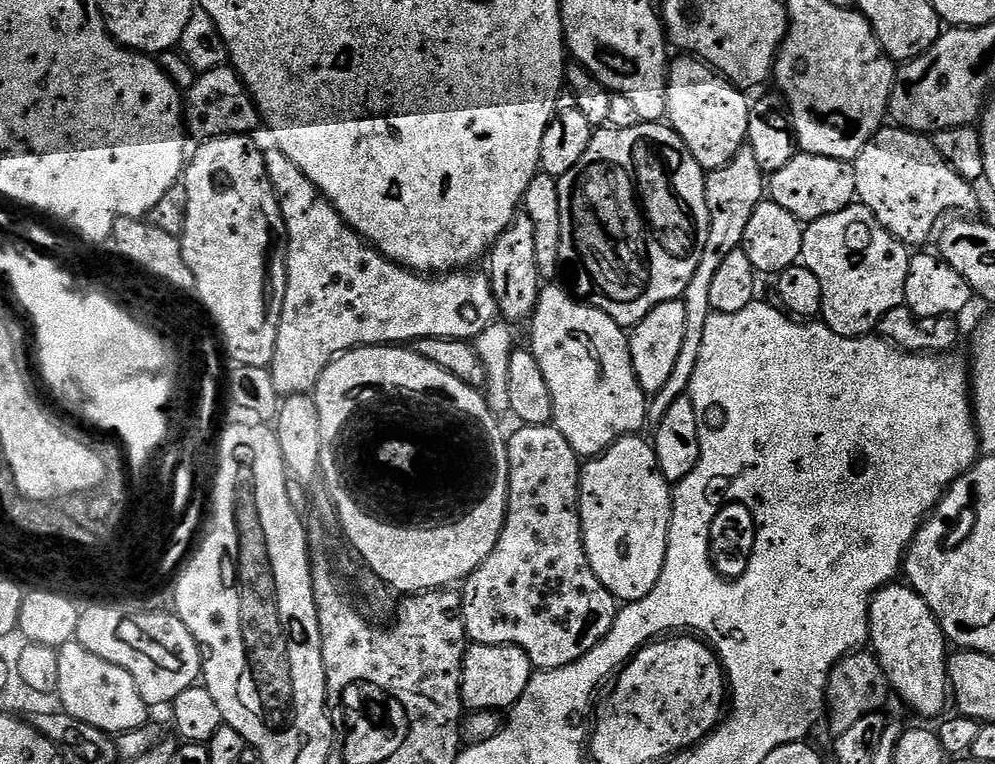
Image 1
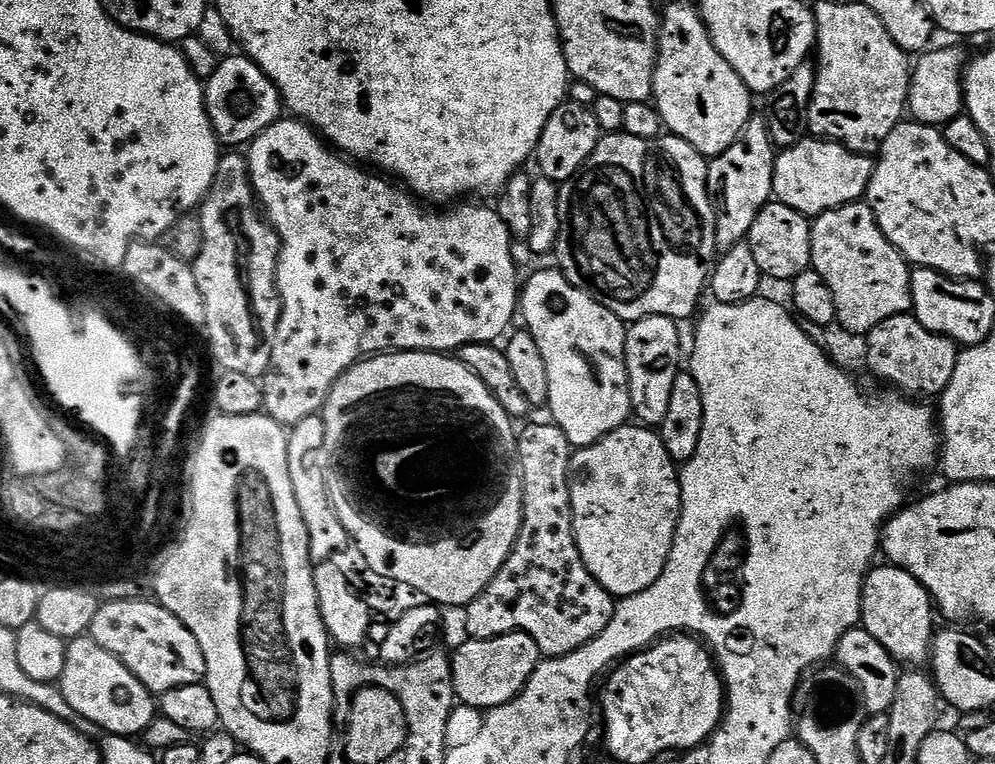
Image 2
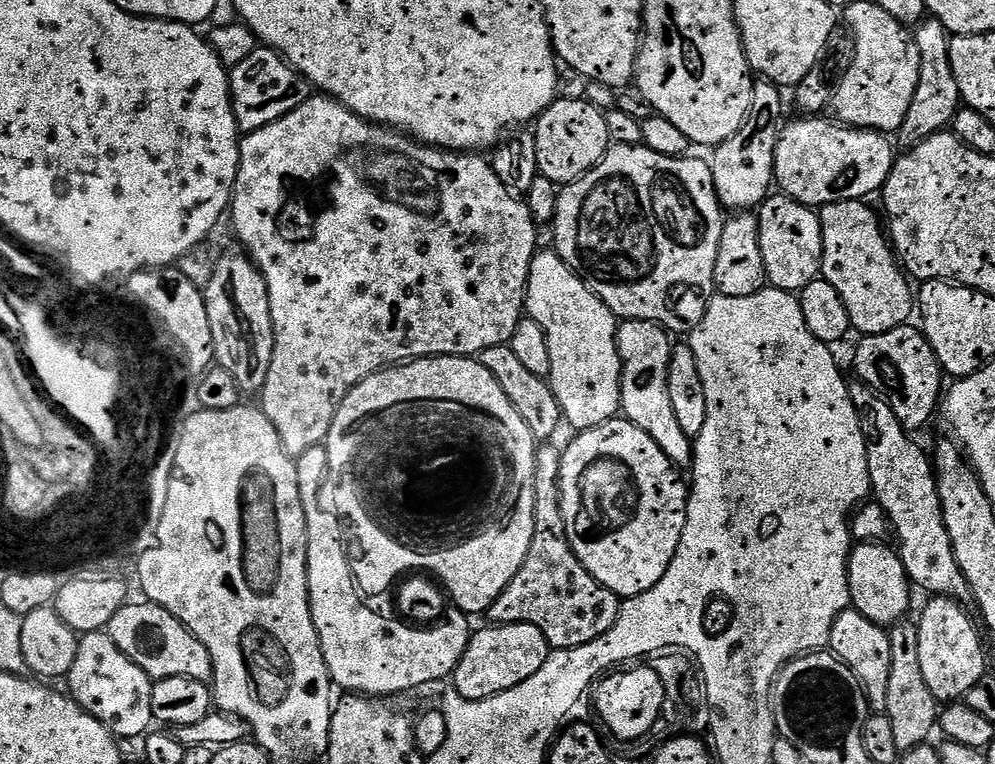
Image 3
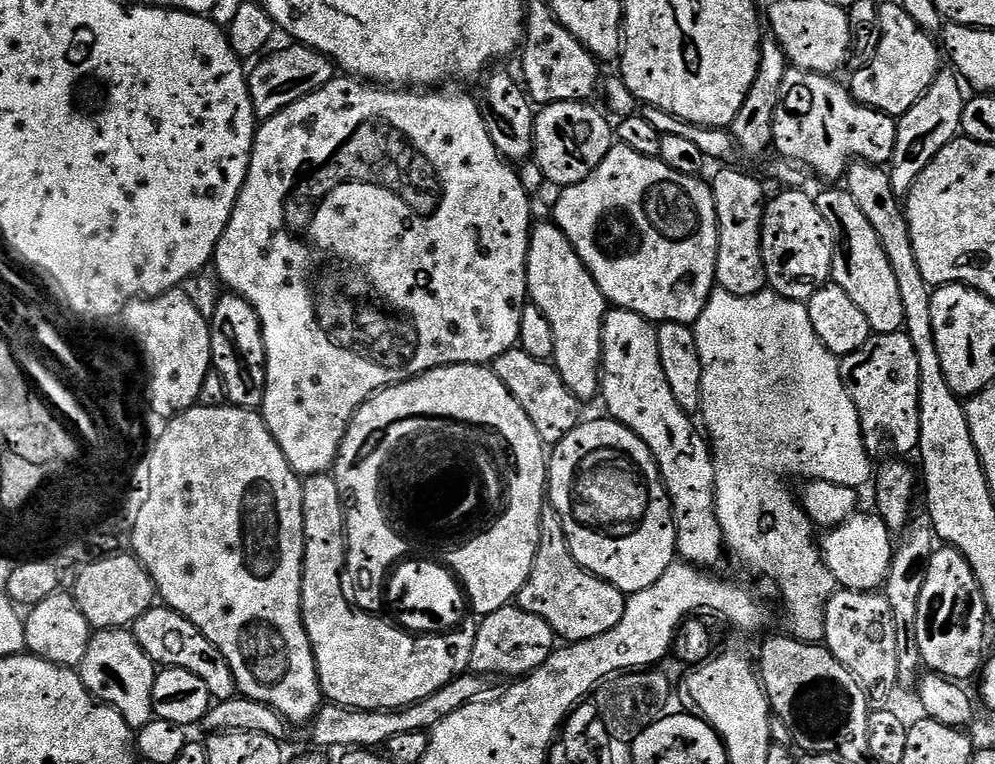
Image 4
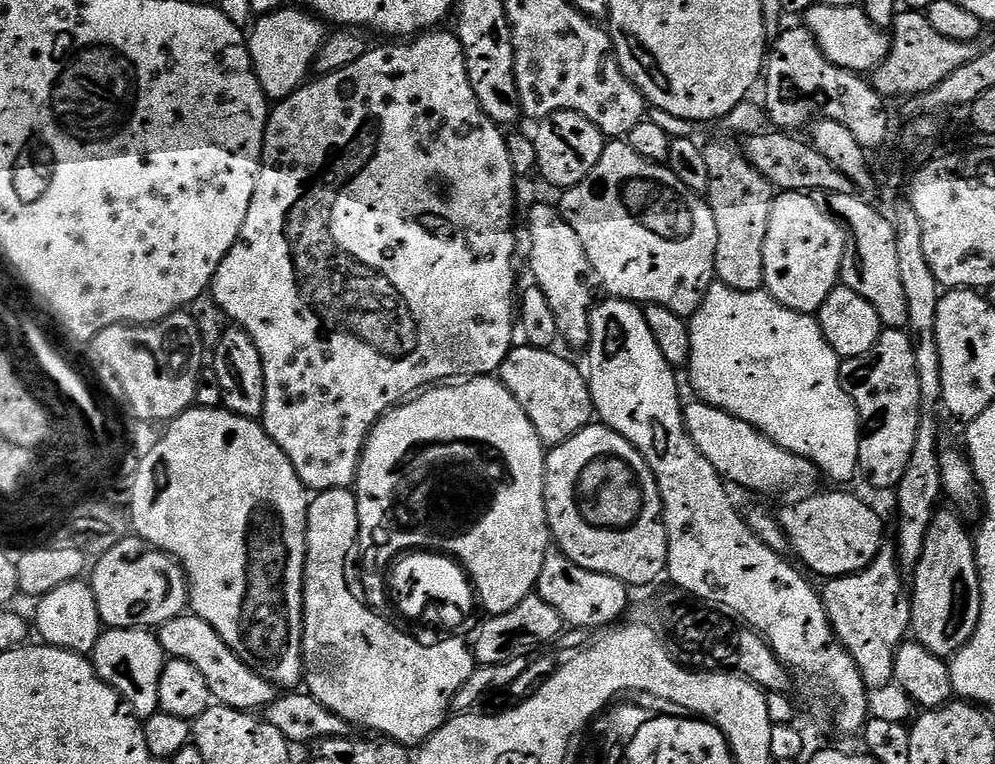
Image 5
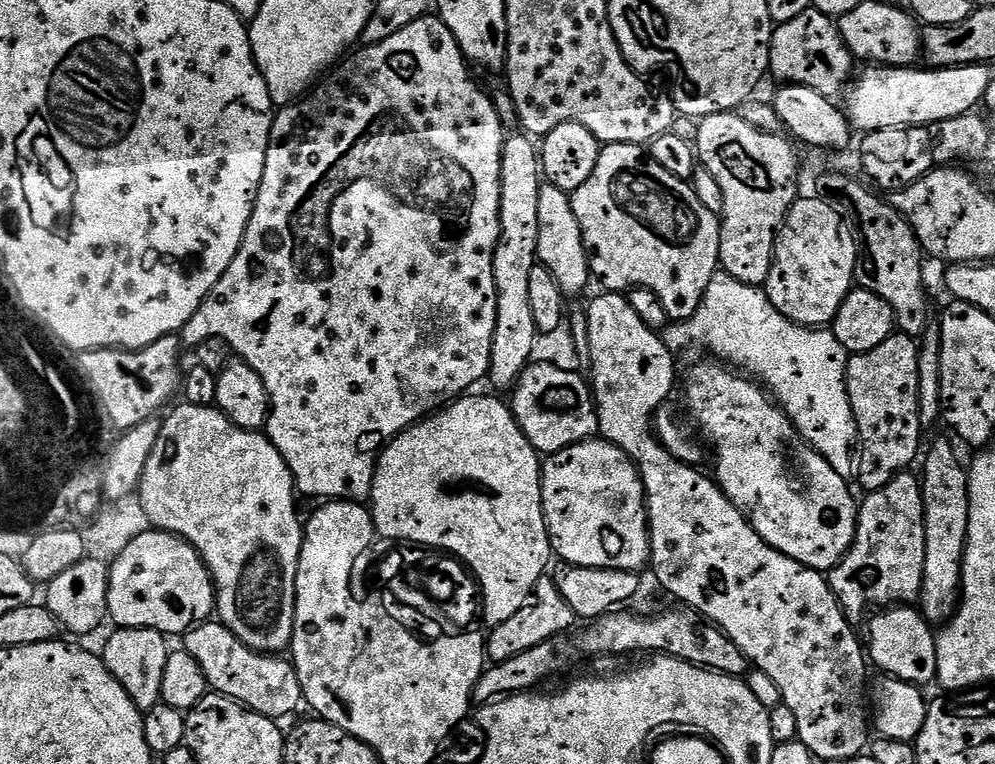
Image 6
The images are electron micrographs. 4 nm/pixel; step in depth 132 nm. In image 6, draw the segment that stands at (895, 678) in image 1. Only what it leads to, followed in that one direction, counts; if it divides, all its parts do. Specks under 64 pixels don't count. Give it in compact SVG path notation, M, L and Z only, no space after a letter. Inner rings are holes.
M708 360L694 365L685 376L683 373L682 388L684 384L684 400L701 434L716 451L716 484L724 491L726 498L740 508L752 524L752 529L770 546L774 546L774 550L794 558L807 568L813 568L815 572L827 573L840 563L856 537L858 500L848 489L849 481L839 476L834 466L830 466L826 458L818 455L800 437L800 431L793 426L784 409L755 379L723 363Z

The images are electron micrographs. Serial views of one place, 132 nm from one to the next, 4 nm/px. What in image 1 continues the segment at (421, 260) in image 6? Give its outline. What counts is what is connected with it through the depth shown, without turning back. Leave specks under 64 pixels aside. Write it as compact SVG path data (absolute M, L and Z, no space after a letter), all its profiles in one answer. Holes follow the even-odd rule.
M275 150L265 151L264 161L266 170L270 174L270 182L274 186L274 194L278 198L278 206L282 210L284 219L284 234L288 242L288 285L286 286L286 298L282 302L282 318L278 326L278 342L274 346L274 358L270 365L270 371L274 378L274 386L281 397L285 396L302 396L311 393L316 387L318 378L322 378L322 370L343 352L353 352L356 348L374 348L377 346L404 346L409 342L425 340L426 338L446 338L447 340L466 340L475 341L476 337L482 334L484 330L498 320L496 310L496 299L492 293L492 282L487 275L476 270L461 270L459 272L449 272L447 274L421 274L412 272L409 268L404 268L400 264L395 264L392 260L386 259L377 248L372 247L368 241L362 239L360 235L352 229L334 210L326 197L314 187L310 178L286 158L286 154Z

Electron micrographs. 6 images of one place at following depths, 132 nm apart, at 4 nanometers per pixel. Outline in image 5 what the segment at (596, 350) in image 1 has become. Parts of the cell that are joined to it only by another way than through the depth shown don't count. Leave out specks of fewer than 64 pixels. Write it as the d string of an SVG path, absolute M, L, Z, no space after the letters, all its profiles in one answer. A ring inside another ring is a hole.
M536 204L528 216L527 231L532 239L532 249L526 258L526 264L532 267L535 287L546 294L546 302L550 302L550 311L554 313L554 322L558 322L560 340L572 348L587 349L590 338L590 322L592 309L598 297L592 289L594 273L586 258L586 250L582 250L582 242L578 242L578 234L570 230L566 218L559 207L548 204Z

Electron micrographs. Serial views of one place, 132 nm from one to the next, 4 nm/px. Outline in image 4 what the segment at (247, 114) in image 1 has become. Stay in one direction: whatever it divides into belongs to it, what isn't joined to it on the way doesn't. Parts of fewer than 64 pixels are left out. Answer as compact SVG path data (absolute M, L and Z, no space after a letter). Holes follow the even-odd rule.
M303 46L291 47L284 48L273 56L265 55L257 59L247 73L248 93L257 121L268 120L274 114L286 110L286 106L294 106L294 102L314 94L314 90L326 86L337 75L336 65L320 52Z

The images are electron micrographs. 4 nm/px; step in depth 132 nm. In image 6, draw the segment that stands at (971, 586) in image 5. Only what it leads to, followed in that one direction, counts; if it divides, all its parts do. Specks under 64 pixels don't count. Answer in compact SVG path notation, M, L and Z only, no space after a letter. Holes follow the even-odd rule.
M936 440L929 448L927 445L922 456L924 476L920 480L920 489L924 492L926 570L922 578L918 608L923 612L924 619L933 626L947 624L956 613L956 605L960 603L960 579L970 518L968 473L952 449L953 441L949 440Z

